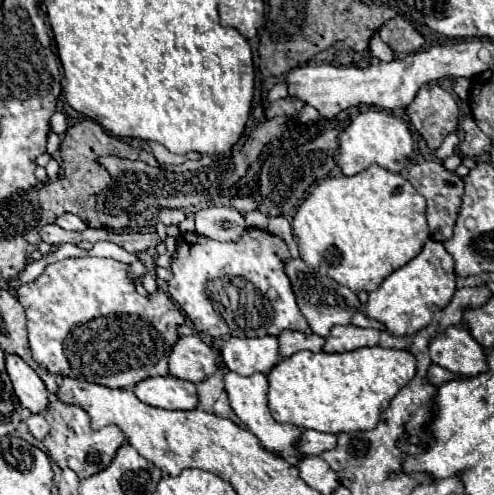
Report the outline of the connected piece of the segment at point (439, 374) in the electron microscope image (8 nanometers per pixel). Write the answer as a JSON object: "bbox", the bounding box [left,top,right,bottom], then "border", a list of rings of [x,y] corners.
{"bbox":[429,366,457,386],"border":[[[431,366],[429,368],[429,382],[435,384],[435,386],[441,386],[441,384],[445,384],[449,380],[455,380],[455,378],[457,376],[453,372],[449,372],[449,370],[441,368],[441,366]]]}

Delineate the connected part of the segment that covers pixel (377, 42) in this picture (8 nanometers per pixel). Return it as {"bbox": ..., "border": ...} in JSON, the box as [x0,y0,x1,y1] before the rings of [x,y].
{"bbox":[371,34,395,62],"border":[[[377,34],[371,38],[371,52],[373,52],[373,56],[377,56],[377,58],[383,60],[383,62],[395,60],[395,52],[393,52]]]}

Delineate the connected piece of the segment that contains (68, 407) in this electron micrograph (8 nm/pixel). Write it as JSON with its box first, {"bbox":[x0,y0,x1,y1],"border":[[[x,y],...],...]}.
{"bbox":[43,400,125,478],"border":[[[53,400],[45,412],[45,418],[51,424],[51,432],[43,440],[47,454],[59,466],[71,468],[79,478],[89,478],[89,476],[101,472],[103,468],[107,468],[111,464],[117,448],[125,442],[123,432],[115,424],[93,430],[89,414],[83,408],[77,408],[75,404],[65,404],[61,400]]]}

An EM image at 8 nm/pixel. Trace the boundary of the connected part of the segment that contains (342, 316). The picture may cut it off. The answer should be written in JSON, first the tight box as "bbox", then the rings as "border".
{"bbox":[285,258,359,336],"border":[[[289,258],[285,262],[285,274],[291,280],[291,288],[295,292],[297,306],[303,312],[303,316],[307,318],[307,322],[315,334],[329,336],[329,330],[333,326],[351,324],[351,318],[359,308],[359,296],[355,292],[337,284],[335,280],[329,280],[329,276],[321,276],[317,270],[309,268],[301,258]]]}

